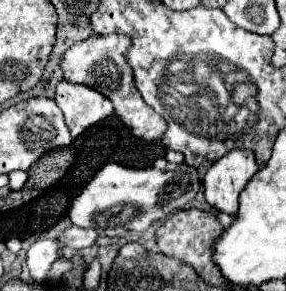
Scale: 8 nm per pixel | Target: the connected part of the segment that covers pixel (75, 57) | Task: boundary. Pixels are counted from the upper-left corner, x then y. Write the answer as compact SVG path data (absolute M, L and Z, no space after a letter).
M123 34L93 36L83 42L75 42L69 50L65 50L59 64L63 70L65 82L75 82L75 84L83 84L83 86L91 86L95 90L101 90L101 94L113 102L115 114L131 130L131 134L135 138L153 142L165 134L167 122L151 106L147 106L143 102L141 94L137 92L137 88L133 84L131 66L125 62L125 50L129 46L131 46L131 40Z

